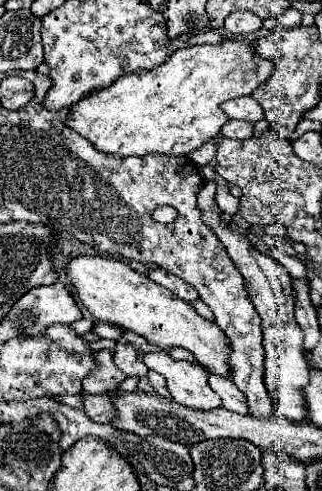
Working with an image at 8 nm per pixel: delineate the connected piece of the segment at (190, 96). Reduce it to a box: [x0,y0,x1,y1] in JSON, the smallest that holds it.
[65,40,273,158]

